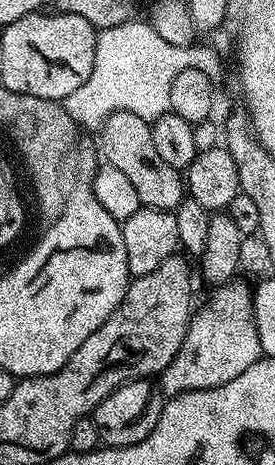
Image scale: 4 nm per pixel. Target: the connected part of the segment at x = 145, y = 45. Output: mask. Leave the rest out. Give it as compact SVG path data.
M131 20L116 24L107 30L97 31L96 60L92 76L64 99L68 116L83 131L101 131L102 126L116 112L132 112L147 120L158 118L170 109L172 84L176 76L189 66L202 66L215 84L221 83L222 62L202 46L177 46L169 42L161 30L150 27L149 21Z

